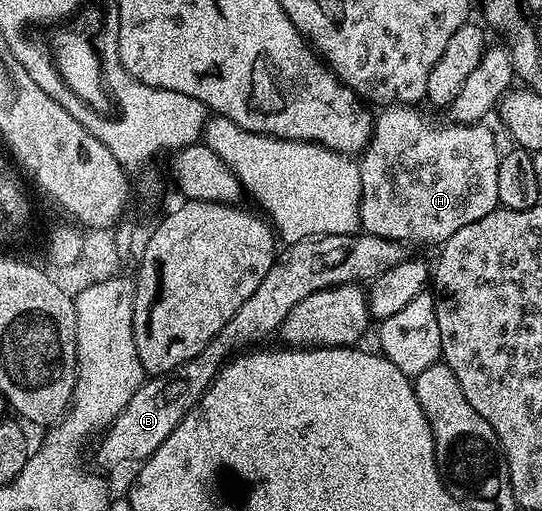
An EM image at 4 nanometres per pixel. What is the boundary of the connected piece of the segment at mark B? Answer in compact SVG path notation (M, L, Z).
M365 232L301 238L299 242L289 243L285 249L283 254L281 251L275 257L264 280L260 280L260 288L256 288L256 292L252 292L252 296L240 304L240 312L236 312L236 316L232 316L232 320L220 328L218 335L200 353L167 374L147 377L132 400L124 404L122 411L111 420L101 435L102 443L98 446L100 465L122 466L125 462L141 464L153 456L156 448L160 448L160 444L172 436L176 424L180 424L190 409L198 405L227 359L251 344L261 343L258 341L268 337L273 330L275 333L288 312L292 312L292 308L296 308L304 296L312 296L312 292L327 290L329 286L369 283L384 272L396 268L408 257L407 247L403 243Z

